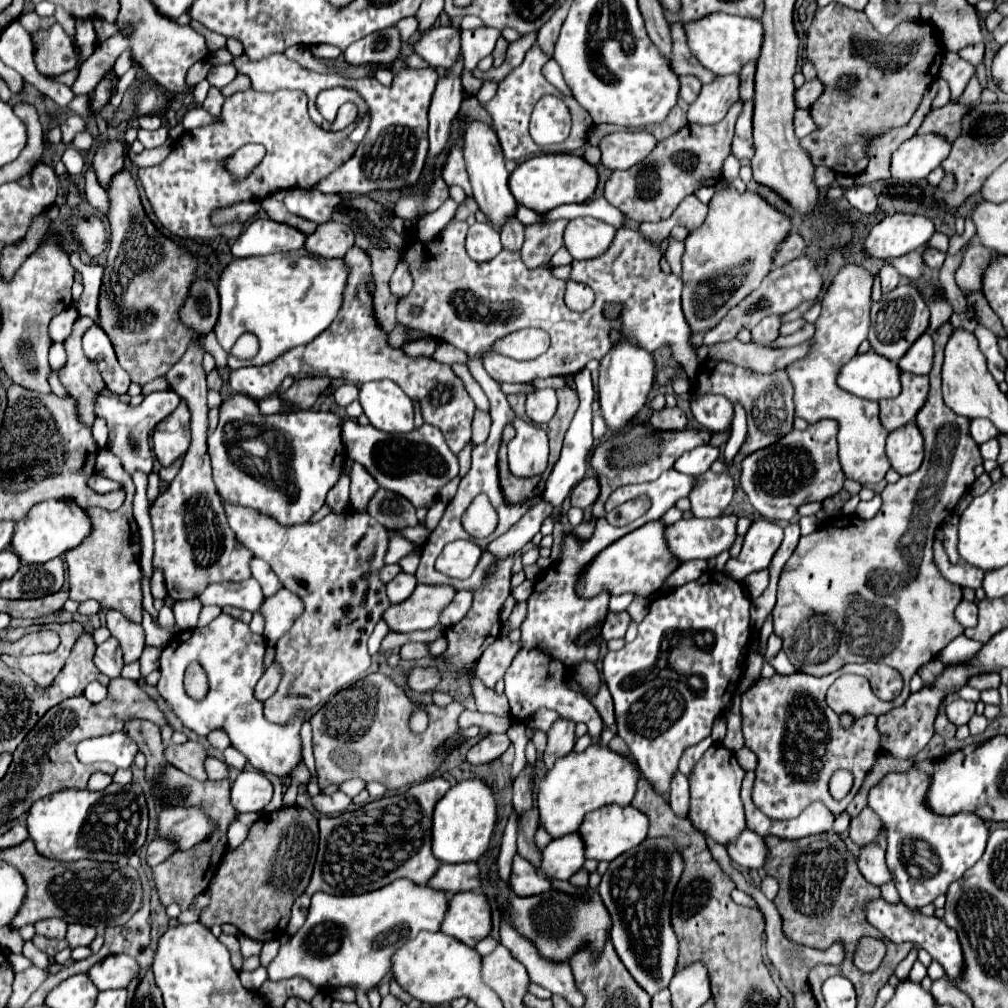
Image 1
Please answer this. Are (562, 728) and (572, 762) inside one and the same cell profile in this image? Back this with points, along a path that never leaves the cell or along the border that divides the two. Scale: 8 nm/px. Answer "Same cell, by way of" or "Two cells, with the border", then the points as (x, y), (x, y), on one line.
Two cells, with the border (548, 770), (553, 768), (557, 759), (564, 757), (573, 750)

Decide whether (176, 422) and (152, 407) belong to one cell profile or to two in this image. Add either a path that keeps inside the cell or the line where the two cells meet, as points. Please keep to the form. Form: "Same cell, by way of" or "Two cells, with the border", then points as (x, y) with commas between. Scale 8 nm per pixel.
Two cells, with the border (155, 461), (151, 446), (151, 434), (159, 421), (162, 421), (167, 415), (175, 411), (181, 399)

